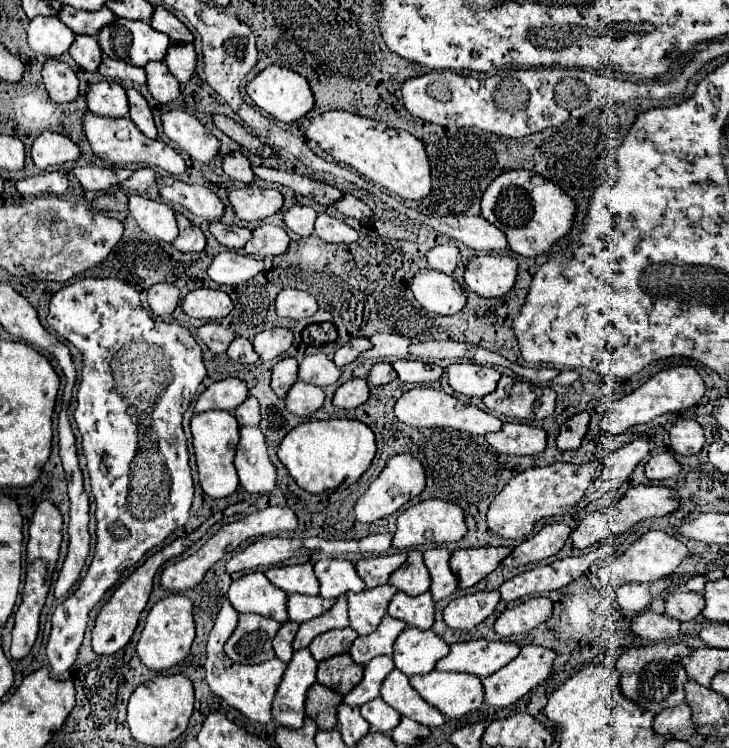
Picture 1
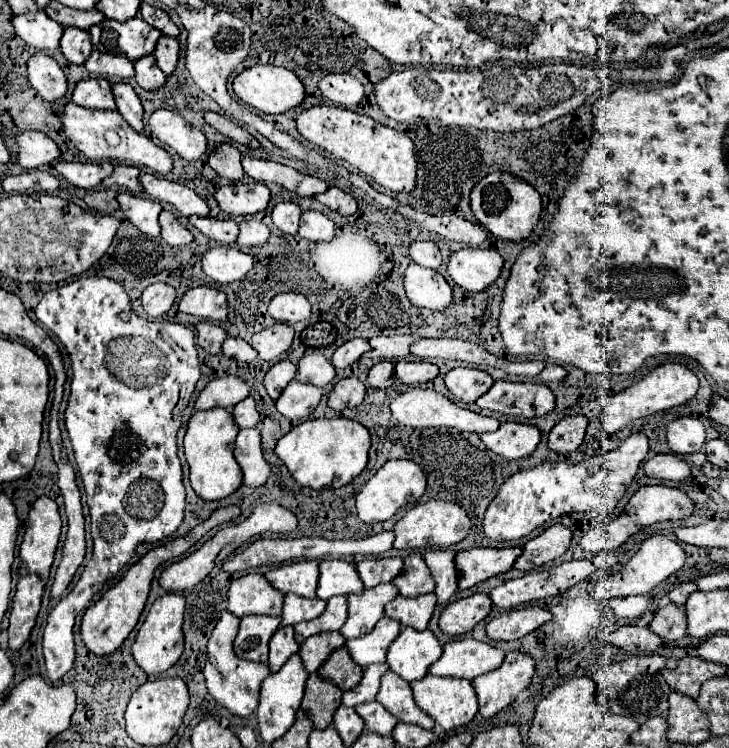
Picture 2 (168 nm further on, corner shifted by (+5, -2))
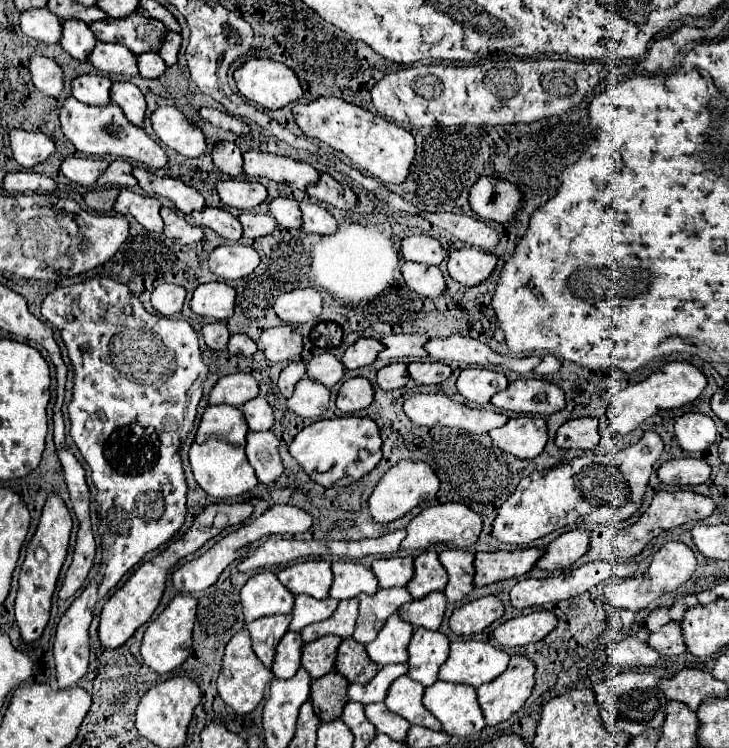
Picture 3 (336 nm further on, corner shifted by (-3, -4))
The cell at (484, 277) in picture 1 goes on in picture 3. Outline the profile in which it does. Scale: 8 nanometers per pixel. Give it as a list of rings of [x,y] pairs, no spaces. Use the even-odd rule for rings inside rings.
[[[454,249],[448,259],[448,275],[462,285],[482,283],[494,269],[496,257],[480,249]]]

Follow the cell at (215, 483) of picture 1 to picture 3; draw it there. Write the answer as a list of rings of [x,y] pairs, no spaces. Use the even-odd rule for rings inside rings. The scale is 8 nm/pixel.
[[[210,405],[206,407],[196,439],[190,447],[190,465],[196,483],[216,499],[228,499],[248,493],[258,485],[256,473],[244,455],[248,425],[240,409],[232,405]]]

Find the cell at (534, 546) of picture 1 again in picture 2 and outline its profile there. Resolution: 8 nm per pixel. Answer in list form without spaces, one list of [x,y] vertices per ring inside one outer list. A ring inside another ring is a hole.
[[[564,525],[548,527],[544,533],[540,533],[538,537],[530,539],[524,545],[522,555],[514,563],[514,569],[530,571],[558,559],[568,549],[570,539],[572,539],[572,531],[568,527]]]

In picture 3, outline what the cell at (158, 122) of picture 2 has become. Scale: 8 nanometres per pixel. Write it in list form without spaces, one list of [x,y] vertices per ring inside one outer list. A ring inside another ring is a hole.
[[[158,107],[150,121],[158,139],[176,153],[184,157],[200,157],[206,151],[202,131],[188,123],[188,119],[176,107]]]

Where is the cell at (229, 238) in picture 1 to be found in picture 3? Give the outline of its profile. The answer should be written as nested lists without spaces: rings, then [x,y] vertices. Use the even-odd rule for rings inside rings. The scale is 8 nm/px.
[[[204,207],[202,211],[194,211],[192,219],[196,225],[208,227],[212,231],[216,231],[220,237],[224,237],[226,241],[238,241],[242,237],[242,225],[240,221],[224,211],[224,209],[216,209],[216,207]]]

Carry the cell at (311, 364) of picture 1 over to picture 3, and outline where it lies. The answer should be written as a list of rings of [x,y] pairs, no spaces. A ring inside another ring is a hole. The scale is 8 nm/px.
[[[320,353],[308,363],[308,377],[326,387],[334,387],[344,377],[344,365],[330,353]]]

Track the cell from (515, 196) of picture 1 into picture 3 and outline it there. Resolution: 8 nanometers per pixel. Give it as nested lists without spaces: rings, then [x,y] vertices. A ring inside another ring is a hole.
[[[484,177],[472,185],[468,203],[472,211],[482,219],[512,223],[516,209],[520,205],[520,195],[522,193],[516,191],[516,187],[508,181],[496,177]]]

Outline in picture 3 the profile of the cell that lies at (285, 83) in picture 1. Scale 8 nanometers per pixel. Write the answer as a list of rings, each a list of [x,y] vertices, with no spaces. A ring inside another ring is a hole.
[[[250,59],[234,71],[240,93],[264,109],[282,109],[302,97],[302,87],[292,69],[272,59]]]

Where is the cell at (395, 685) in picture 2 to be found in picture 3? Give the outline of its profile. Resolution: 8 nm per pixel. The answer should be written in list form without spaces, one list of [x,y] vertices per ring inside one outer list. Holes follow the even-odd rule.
[[[408,675],[398,677],[386,695],[386,705],[392,713],[408,719],[414,725],[424,725],[432,731],[442,731],[442,725],[432,717],[432,713],[422,705],[424,687],[410,679]]]

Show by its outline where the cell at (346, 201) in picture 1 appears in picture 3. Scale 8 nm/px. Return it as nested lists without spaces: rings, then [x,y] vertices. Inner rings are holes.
[[[320,173],[320,179],[316,185],[308,187],[306,193],[322,203],[328,203],[338,209],[350,209],[358,203],[356,195],[352,189],[340,185],[336,179],[332,179],[328,173]]]

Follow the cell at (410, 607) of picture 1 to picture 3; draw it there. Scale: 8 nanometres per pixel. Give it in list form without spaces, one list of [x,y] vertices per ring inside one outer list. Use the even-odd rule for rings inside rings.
[[[434,591],[434,593],[426,595],[424,599],[402,605],[398,615],[402,621],[406,621],[414,627],[438,629],[442,623],[444,611],[446,611],[446,597],[442,591]]]

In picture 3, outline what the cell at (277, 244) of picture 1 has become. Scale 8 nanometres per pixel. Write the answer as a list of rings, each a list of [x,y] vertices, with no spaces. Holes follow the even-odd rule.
[[[242,213],[238,217],[244,229],[244,239],[256,239],[276,229],[276,219],[270,213]]]

